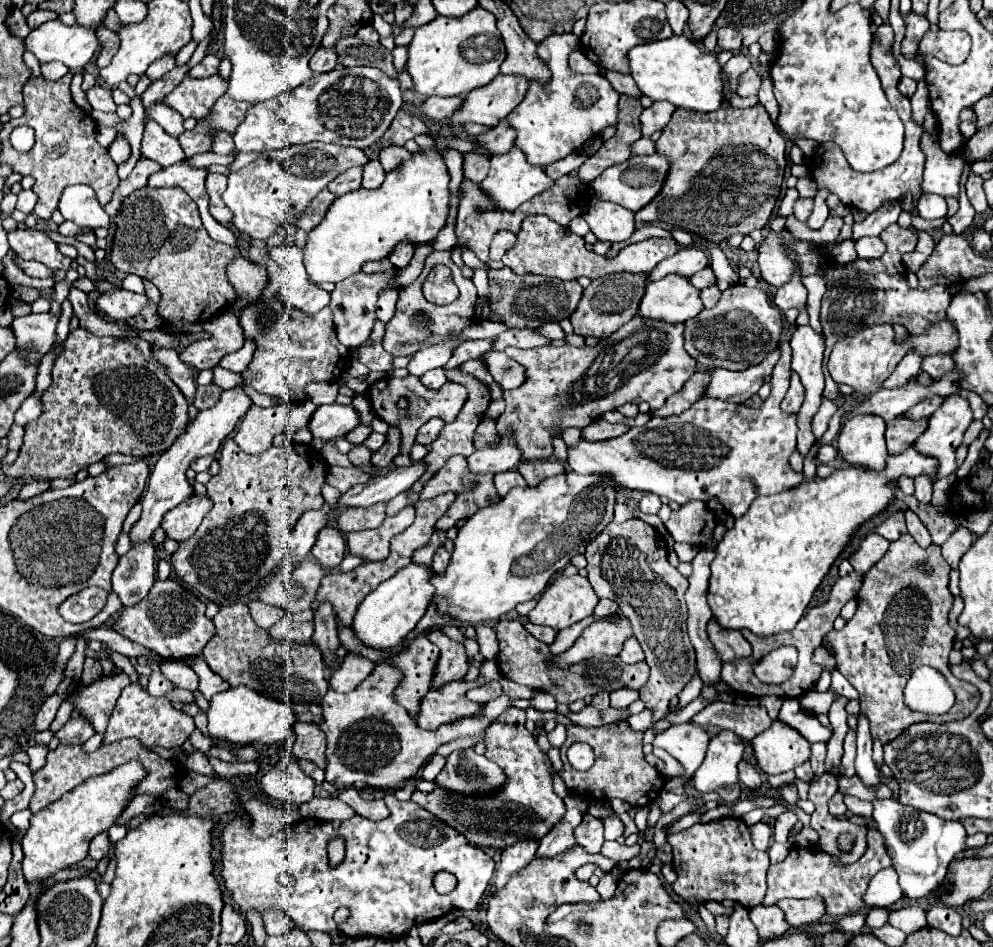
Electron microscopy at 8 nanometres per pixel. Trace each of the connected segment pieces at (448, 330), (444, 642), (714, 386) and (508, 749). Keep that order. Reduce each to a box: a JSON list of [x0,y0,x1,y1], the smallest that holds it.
[[384,251,478,357],[428,631,468,689],[702,351,780,403],[412,707,566,849]]

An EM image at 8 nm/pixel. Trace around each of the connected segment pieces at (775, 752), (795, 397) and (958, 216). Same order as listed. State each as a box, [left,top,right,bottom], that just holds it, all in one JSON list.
[[750,721,810,773],[782,373,804,413],[948,161,976,235]]

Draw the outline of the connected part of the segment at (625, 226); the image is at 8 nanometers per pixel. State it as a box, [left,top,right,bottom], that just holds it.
[584,201,634,241]

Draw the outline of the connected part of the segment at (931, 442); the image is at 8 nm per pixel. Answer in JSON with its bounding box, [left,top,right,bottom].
[912,395,973,479]

